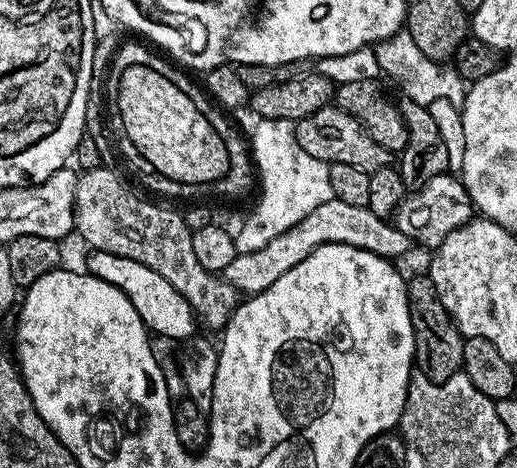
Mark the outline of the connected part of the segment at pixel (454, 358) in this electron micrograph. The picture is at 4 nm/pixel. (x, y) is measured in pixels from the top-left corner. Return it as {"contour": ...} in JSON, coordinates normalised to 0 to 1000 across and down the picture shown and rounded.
{"contour":[[[828,592],[793,596],[785,632],[797,677],[797,712],[801,714],[801,765],[805,784],[814,799],[826,801],[838,818],[867,814],[867,806],[894,793],[897,763],[897,720],[870,684],[870,673],[851,652],[851,635],[843,635],[843,618]]]}

